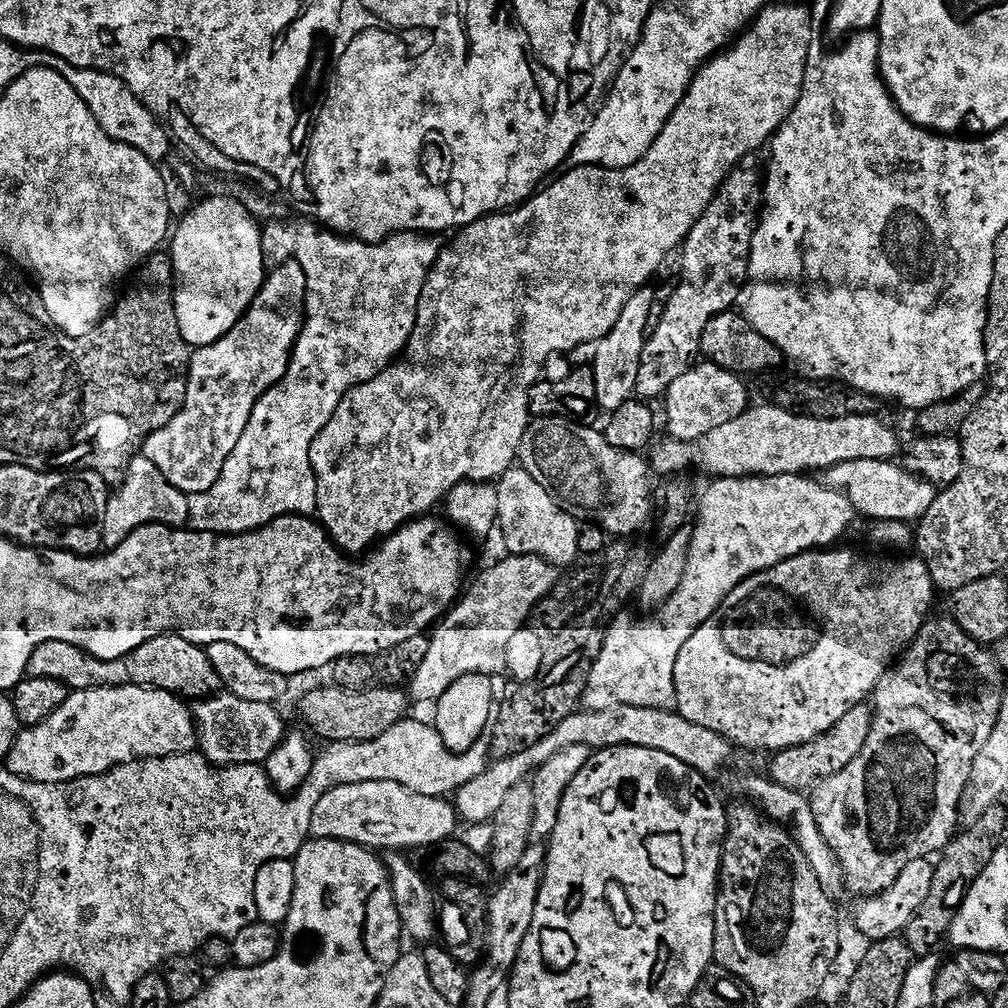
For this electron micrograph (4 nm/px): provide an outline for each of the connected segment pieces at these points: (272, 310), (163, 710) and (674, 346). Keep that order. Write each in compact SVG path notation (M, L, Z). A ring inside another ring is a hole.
M288 260L275 265L234 330L218 342L193 351L184 408L166 427L150 434L142 449L178 490L187 494L209 492L218 482L254 414L254 406L288 372L292 349L304 327L305 294L306 274L300 264Z
M138 686L81 688L68 695L66 702L62 702L62 706L54 710L50 718L21 731L10 750L6 768L21 780L33 780L36 784L68 784L87 776L101 776L103 772L109 772L110 769L128 764L132 760L192 754L197 748L198 725L193 709L174 693Z
M741 167L728 176L715 198L712 199L711 206L705 210L702 218L692 228L691 234L682 245L684 269L680 272L680 285L673 290L664 313L661 316L659 313L655 321L654 331L644 341L642 362L638 366L635 395L645 402L656 402L659 396L661 399L667 393L668 387L693 367L694 361L701 355L700 343L706 326L710 326L714 317L729 311L739 301L740 292L748 283L748 259L752 253L752 239L756 228L760 225L761 209L764 207L764 184L761 173L759 176L754 169L748 167Z

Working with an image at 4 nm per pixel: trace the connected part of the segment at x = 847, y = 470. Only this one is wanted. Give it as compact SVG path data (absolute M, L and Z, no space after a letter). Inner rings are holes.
M889 460L842 462L822 472L822 483L848 499L861 517L869 516L872 522L901 520L918 522L936 501L937 485L906 470Z

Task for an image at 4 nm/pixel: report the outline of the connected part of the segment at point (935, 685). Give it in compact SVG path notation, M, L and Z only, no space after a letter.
M932 618L925 623L920 630L920 635L912 641L899 663L889 668L886 675L878 682L874 693L873 722L870 726L869 738L862 747L861 753L840 773L821 780L811 793L813 796L810 796L810 803L814 818L818 822L818 830L822 834L822 838L826 838L832 853L838 858L847 891L849 893L857 892L857 897L879 896L887 888L894 886L894 882L898 882L898 874L902 874L902 870L906 870L906 866L910 866L912 860L931 857L933 855L931 852L943 853L961 827L960 801L963 800L964 792L968 788L968 779L970 770L974 766L974 758L978 758L978 750L982 750L982 746L986 746L986 738L990 738L990 734L994 734L994 726L1000 721L1000 711L1006 702L1006 696L1004 696L1005 673L996 663L995 655L989 649L987 652L976 641L979 639L965 625L964 628L952 620Z

